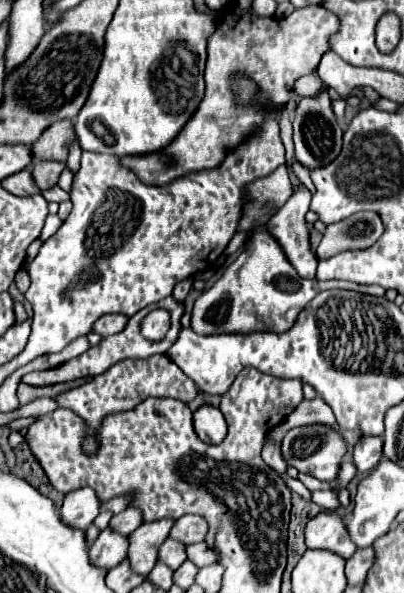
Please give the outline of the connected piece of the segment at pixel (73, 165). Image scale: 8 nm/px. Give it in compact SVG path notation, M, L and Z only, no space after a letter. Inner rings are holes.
M75 140L75 144L71 144L71 152L67 158L67 166L71 168L71 172L79 170L79 160L81 160L81 148L79 148L79 142Z

